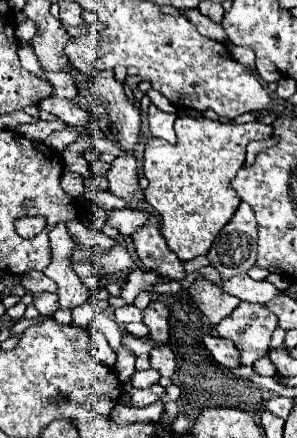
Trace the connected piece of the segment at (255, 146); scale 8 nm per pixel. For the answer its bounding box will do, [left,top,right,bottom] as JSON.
[247,137,277,165]

